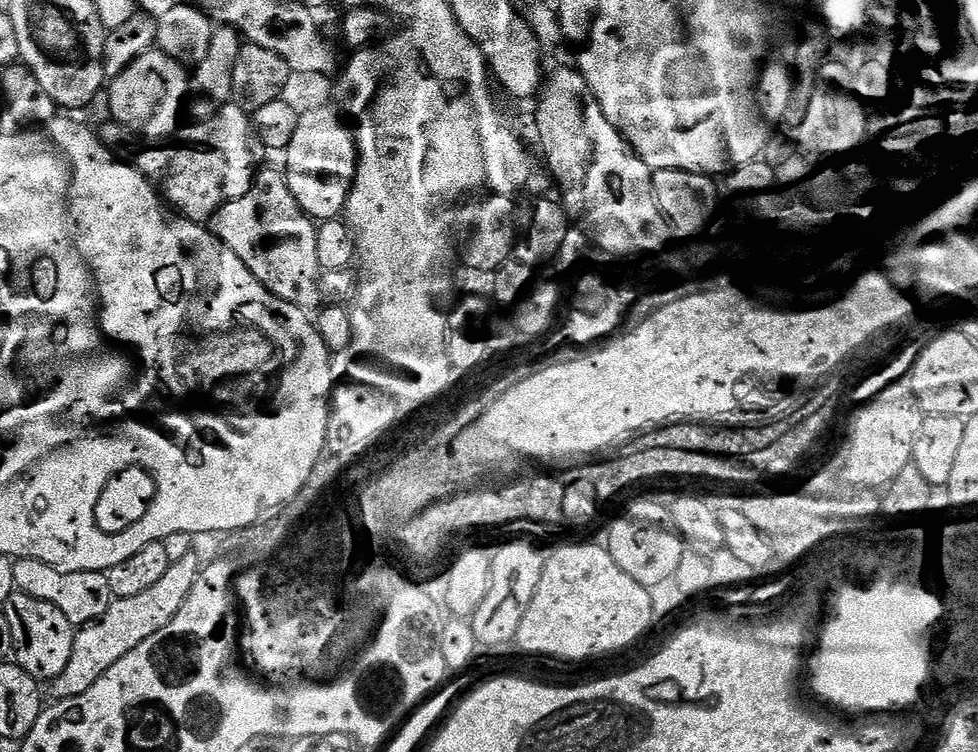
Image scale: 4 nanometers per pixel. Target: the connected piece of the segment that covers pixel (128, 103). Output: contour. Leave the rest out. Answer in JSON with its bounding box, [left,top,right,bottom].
[106,52,190,140]

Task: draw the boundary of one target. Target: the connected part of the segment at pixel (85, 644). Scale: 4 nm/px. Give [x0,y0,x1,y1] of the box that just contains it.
[51,551,202,700]

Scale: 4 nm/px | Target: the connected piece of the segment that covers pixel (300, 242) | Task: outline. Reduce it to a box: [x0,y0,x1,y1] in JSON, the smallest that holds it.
[210,166,322,310]

